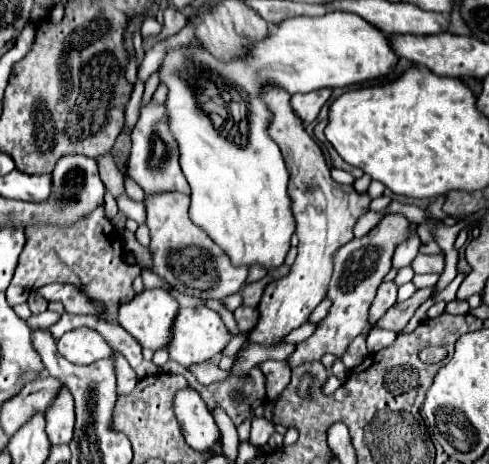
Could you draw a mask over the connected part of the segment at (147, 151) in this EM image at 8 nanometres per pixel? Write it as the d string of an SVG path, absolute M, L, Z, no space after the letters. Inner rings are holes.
M149 102L139 116L137 126L131 132L131 154L127 162L127 176L133 178L147 194L155 192L167 192L167 190L177 190L183 194L189 194L189 184L179 168L179 152L175 146L175 140L169 132L167 126L167 114L163 104L153 104Z

